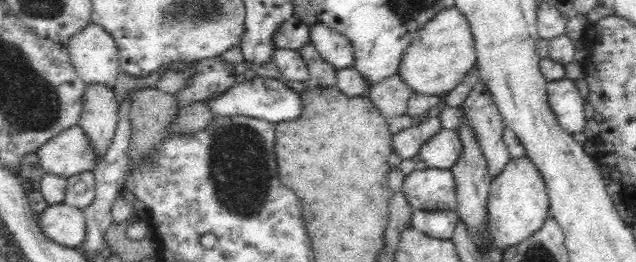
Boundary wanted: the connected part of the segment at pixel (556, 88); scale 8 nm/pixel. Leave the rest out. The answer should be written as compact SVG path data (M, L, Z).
M566 77L547 81L547 94L558 125L569 134L583 131L587 119L576 84Z

